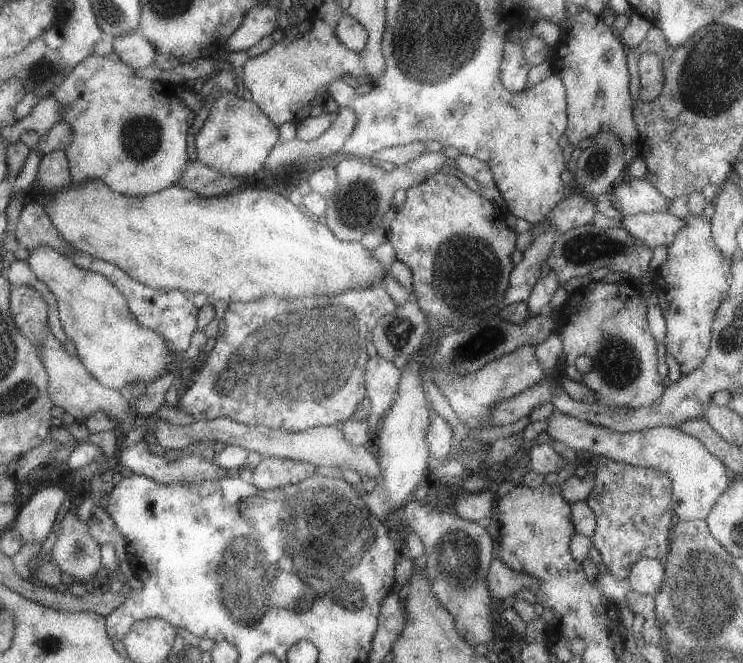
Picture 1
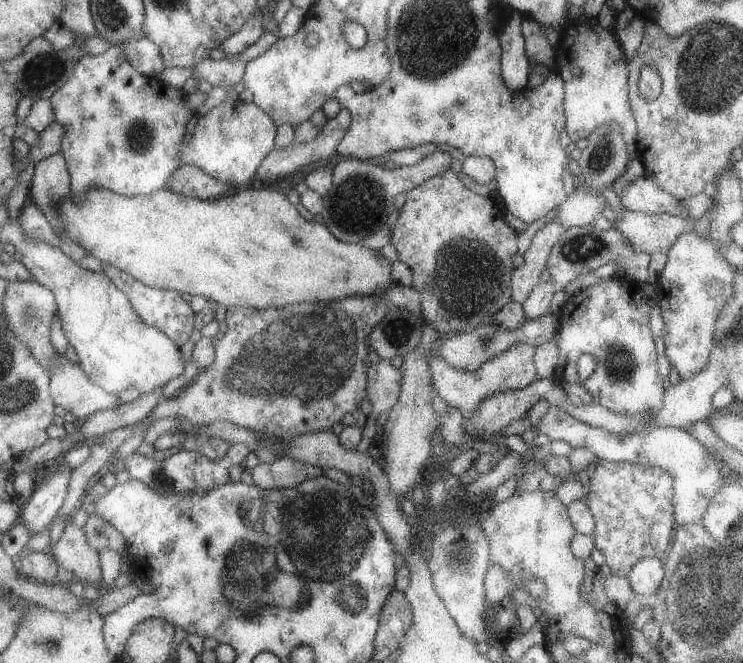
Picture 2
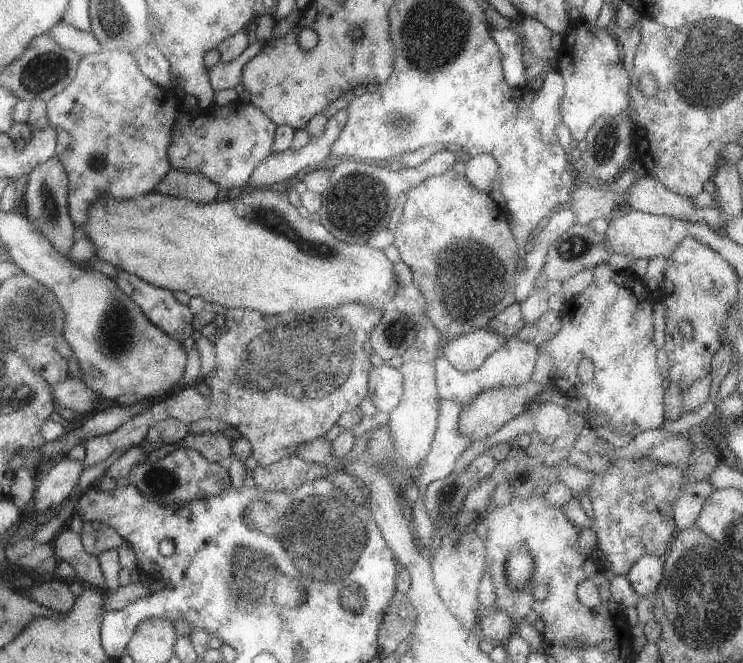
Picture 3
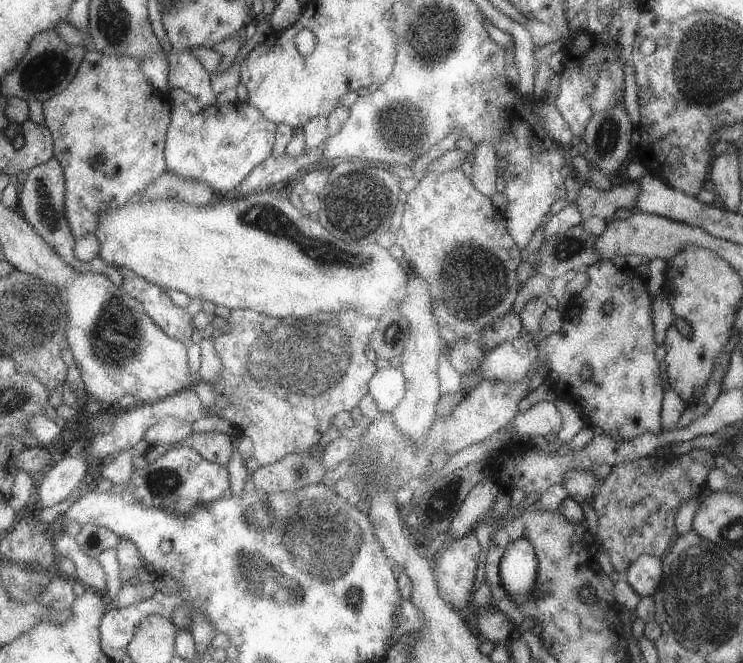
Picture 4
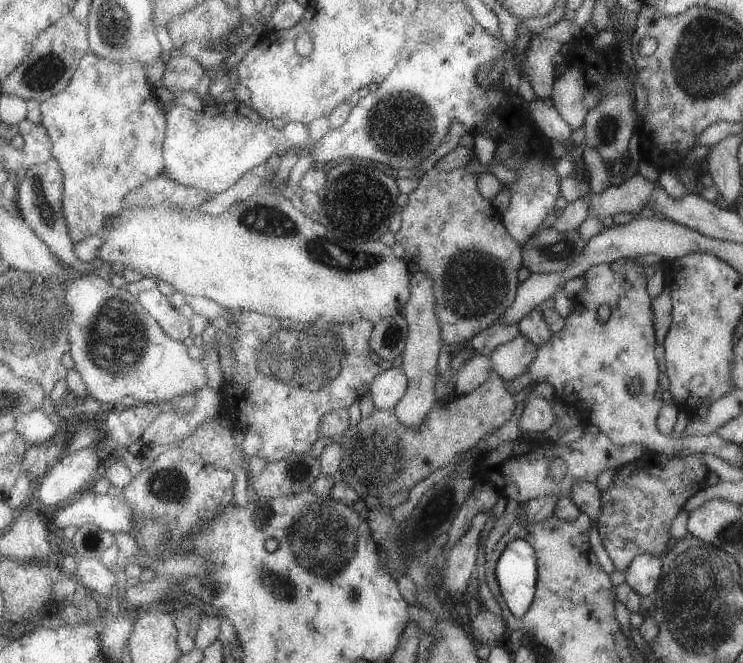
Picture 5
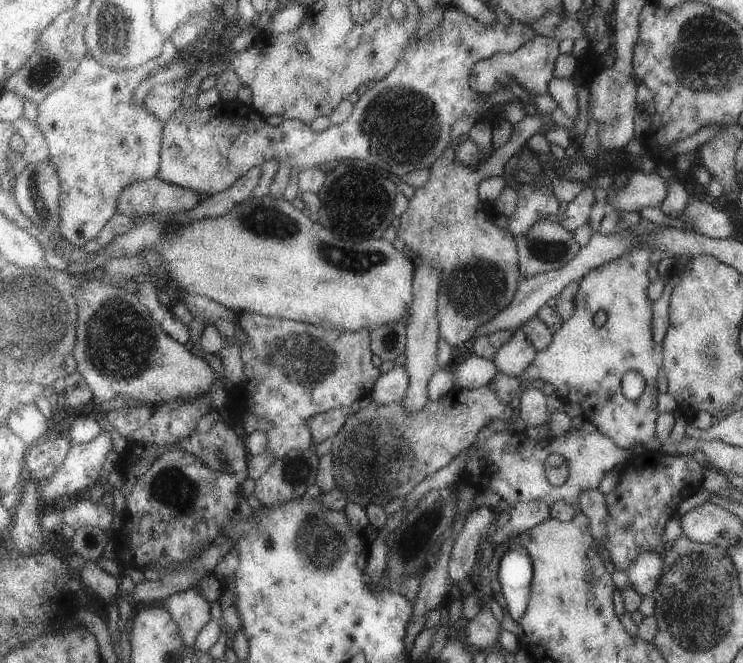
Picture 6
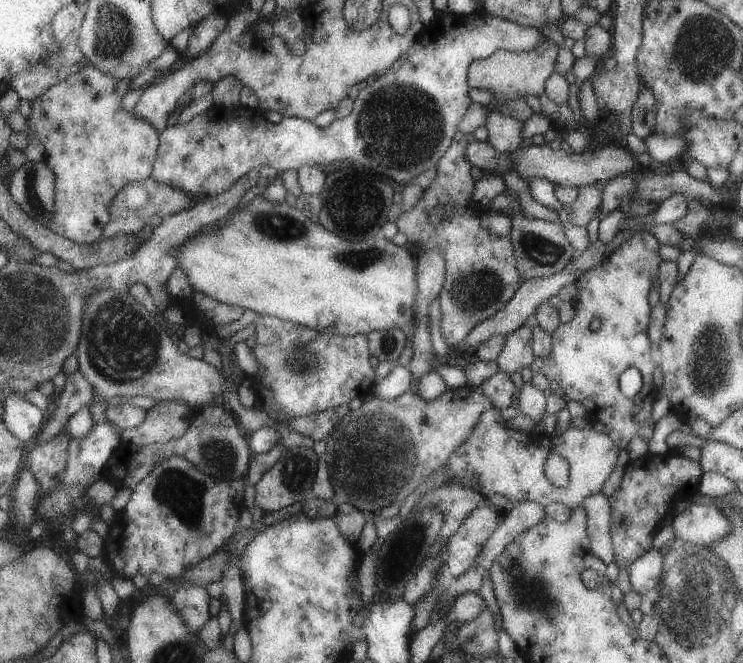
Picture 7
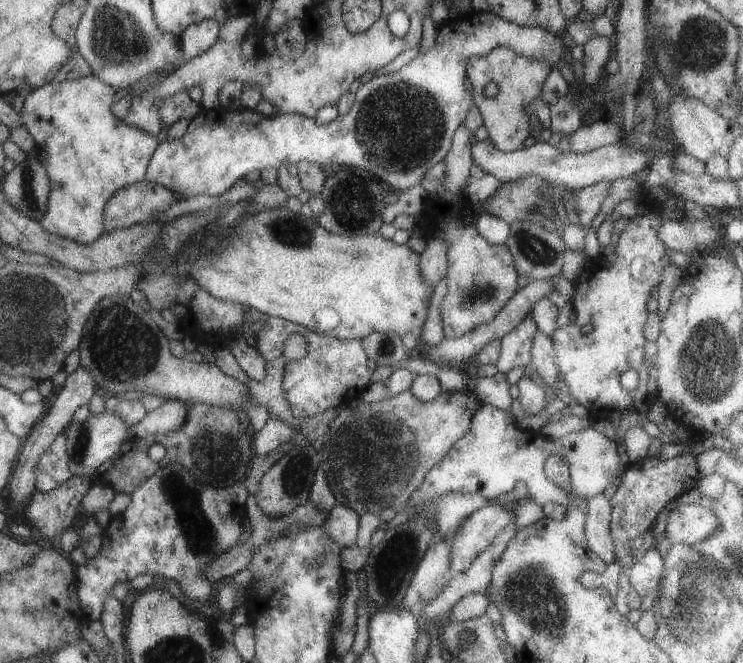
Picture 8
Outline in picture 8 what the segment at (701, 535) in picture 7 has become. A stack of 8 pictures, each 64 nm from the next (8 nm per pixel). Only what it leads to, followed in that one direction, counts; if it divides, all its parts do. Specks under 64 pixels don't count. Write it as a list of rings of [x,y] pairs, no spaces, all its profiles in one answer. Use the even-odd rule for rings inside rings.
[[[699,503],[675,504],[669,507],[662,534],[665,545],[679,543],[693,545],[716,527],[715,517]]]

